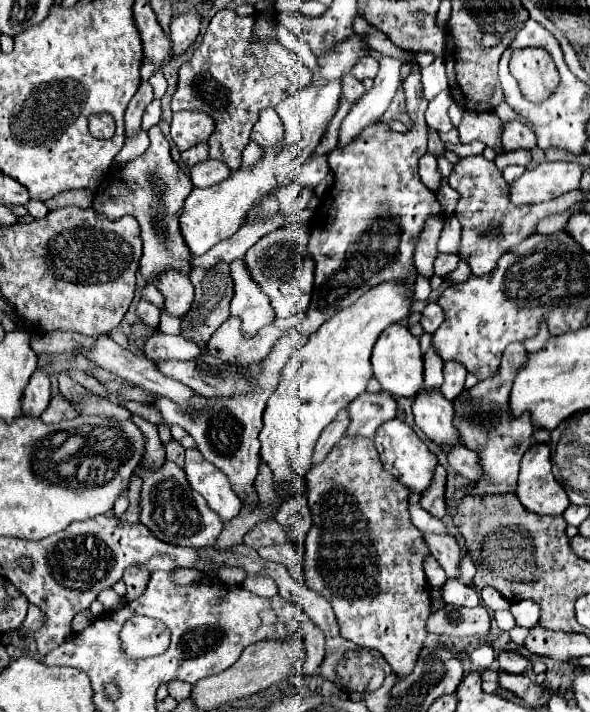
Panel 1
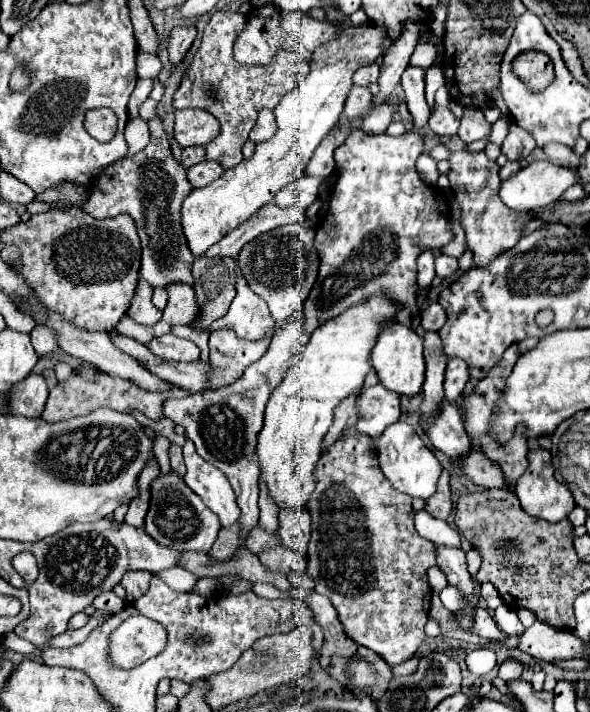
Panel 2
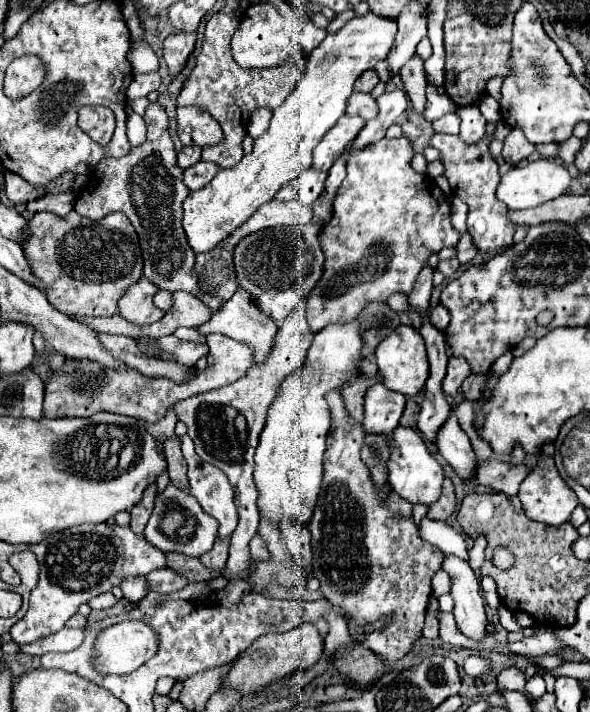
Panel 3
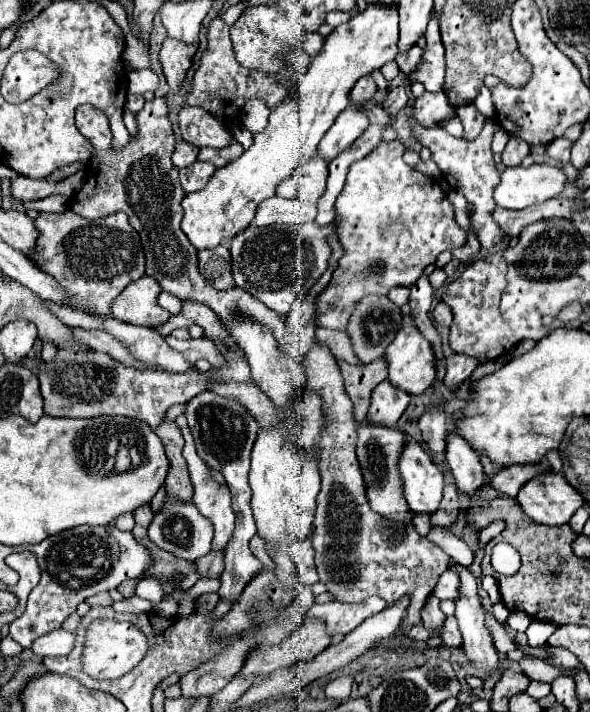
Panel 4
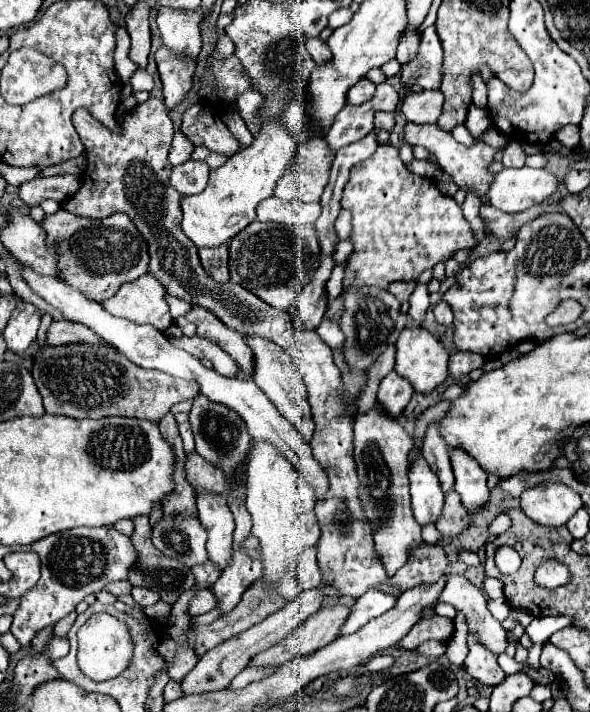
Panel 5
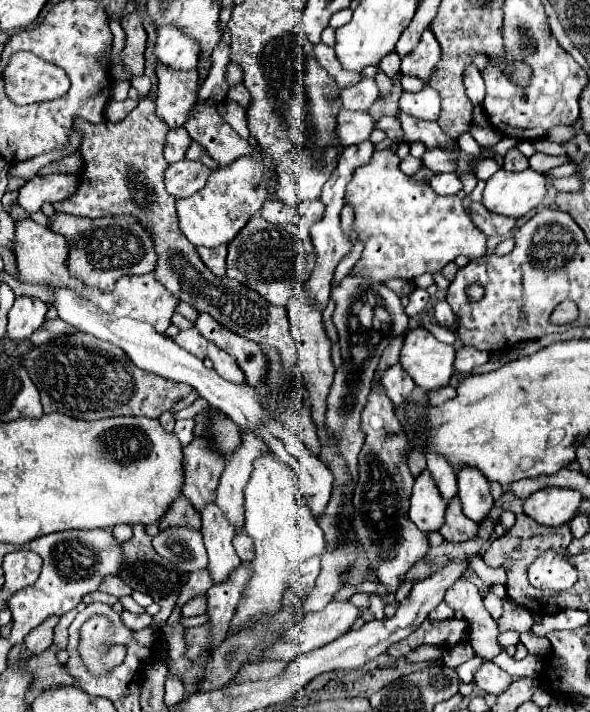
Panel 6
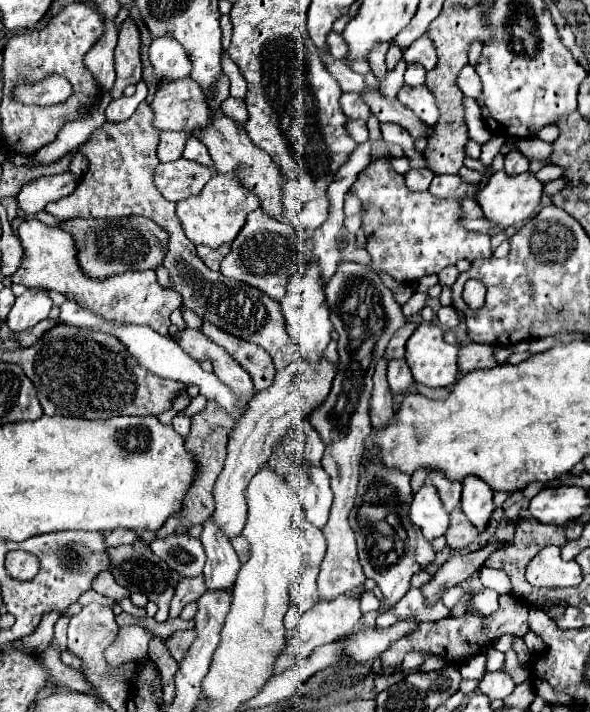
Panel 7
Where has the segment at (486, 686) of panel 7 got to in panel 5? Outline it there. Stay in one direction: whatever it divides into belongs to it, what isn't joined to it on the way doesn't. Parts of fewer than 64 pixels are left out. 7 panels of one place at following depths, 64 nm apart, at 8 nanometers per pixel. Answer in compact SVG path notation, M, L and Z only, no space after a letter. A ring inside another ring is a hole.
M468 634L468 646L470 646L470 654L466 658L466 668L470 678L474 678L476 682L494 688L496 684L504 682L504 670L498 666L496 656L492 656L490 650L486 650L482 644L476 642L476 638L472 634Z

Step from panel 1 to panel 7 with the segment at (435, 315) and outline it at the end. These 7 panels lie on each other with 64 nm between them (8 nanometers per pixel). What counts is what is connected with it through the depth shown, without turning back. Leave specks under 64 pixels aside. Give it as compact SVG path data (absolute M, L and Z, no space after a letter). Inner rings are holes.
M442 306L436 316L438 316L438 324L442 326L442 330L452 330L460 324L460 312L456 312L456 308L452 308L452 306L448 306L448 308Z

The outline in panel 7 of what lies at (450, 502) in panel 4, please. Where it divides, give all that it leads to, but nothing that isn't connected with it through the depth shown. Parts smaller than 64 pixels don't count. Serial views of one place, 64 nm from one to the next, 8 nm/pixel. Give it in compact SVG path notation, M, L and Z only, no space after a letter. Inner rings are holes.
M456 508L450 514L450 528L446 532L446 540L448 540L448 548L452 550L462 550L466 546L470 546L472 542L476 542L478 538L478 530L476 526L464 516L464 512L460 508Z

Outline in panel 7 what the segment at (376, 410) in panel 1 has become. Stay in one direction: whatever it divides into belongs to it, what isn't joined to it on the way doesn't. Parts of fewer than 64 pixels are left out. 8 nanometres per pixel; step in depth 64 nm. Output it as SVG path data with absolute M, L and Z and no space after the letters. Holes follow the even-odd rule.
M404 358L390 360L390 364L388 364L388 382L390 382L390 390L394 394L400 394L400 392L408 390L414 384L412 372L410 372L408 362Z

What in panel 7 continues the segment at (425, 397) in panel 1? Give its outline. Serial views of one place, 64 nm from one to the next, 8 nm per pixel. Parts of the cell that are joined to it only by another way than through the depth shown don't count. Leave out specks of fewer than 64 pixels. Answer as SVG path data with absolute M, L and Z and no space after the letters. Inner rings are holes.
M468 476L462 482L462 502L460 508L464 514L472 520L472 524L478 528L478 532L484 532L488 526L492 512L494 512L494 502L492 502L492 490L484 480L478 480L476 476Z

